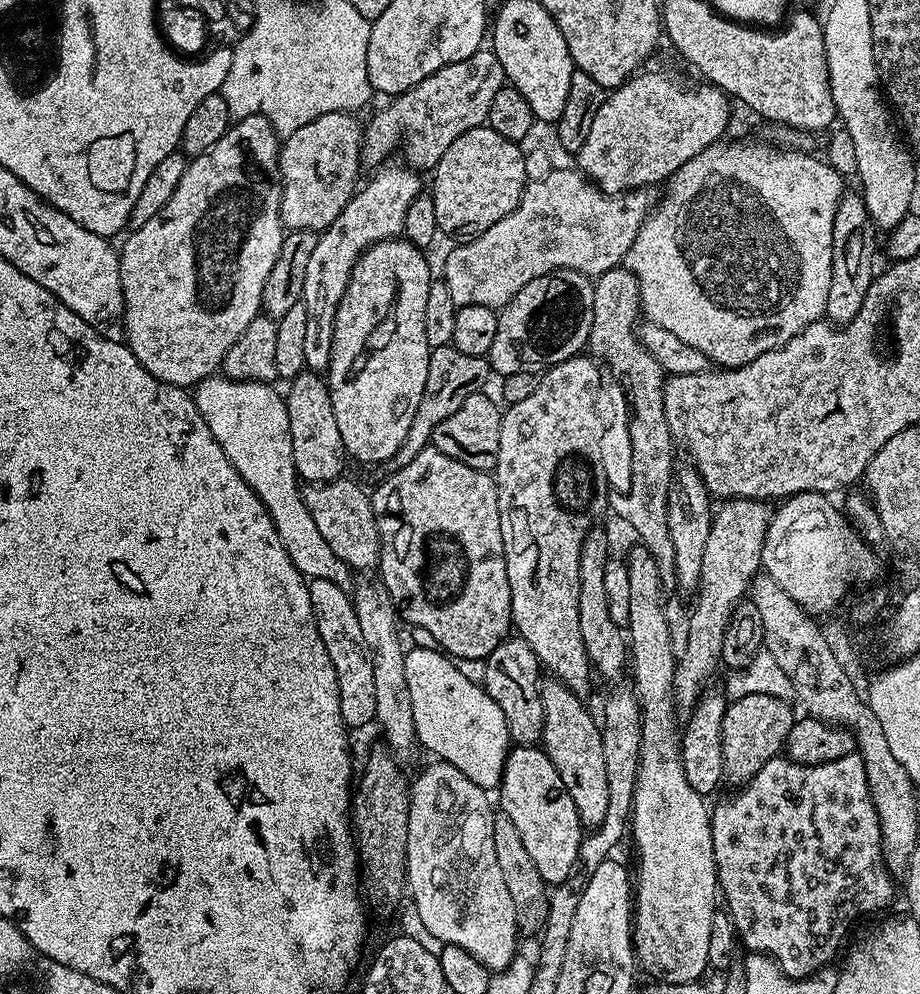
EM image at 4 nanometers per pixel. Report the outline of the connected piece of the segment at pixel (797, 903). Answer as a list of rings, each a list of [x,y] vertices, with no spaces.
[[[781,754],[775,756],[770,762],[766,762],[766,766],[762,766],[762,770],[758,770],[758,774],[754,774],[754,778],[750,778],[747,784],[733,792],[736,793],[734,793],[729,800],[722,801],[717,808],[713,807],[710,812],[712,818],[712,841],[714,842],[714,862],[716,863],[716,882],[719,891],[722,893],[723,907],[726,909],[728,917],[732,920],[732,927],[736,929],[739,943],[741,945],[744,943],[745,946],[748,947],[746,949],[749,953],[767,954],[779,964],[786,976],[793,978],[810,977],[820,972],[825,966],[832,964],[830,962],[835,958],[836,951],[838,951],[840,947],[842,947],[841,949],[845,947],[844,939],[847,938],[848,931],[852,928],[852,923],[854,923],[859,916],[864,916],[867,912],[876,912],[879,908],[886,907],[892,900],[892,883],[894,883],[894,877],[884,864],[884,847],[882,846],[882,834],[880,833],[880,819],[874,810],[874,802],[870,798],[870,786],[866,782],[864,763],[858,754],[843,756],[834,762],[822,762],[821,764],[799,764],[798,762],[788,759],[787,755]]]

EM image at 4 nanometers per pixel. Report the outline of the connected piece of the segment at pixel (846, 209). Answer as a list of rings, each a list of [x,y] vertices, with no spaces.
[[[856,190],[845,191],[840,197],[834,214],[830,294],[826,294],[824,307],[824,316],[837,326],[850,323],[858,314],[858,310],[862,310],[862,302],[872,285],[874,279],[872,255],[876,252],[876,240],[872,237],[871,231],[873,232],[873,229],[870,227],[863,195]]]

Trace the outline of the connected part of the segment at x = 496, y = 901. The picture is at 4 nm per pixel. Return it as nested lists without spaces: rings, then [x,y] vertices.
[[[437,759],[436,764],[428,764],[420,773],[416,780],[411,781],[410,795],[408,797],[408,837],[406,838],[406,854],[408,855],[408,870],[406,873],[406,884],[410,889],[411,903],[416,904],[418,913],[422,916],[423,925],[433,936],[440,939],[443,945],[453,944],[462,946],[478,962],[482,962],[489,970],[503,970],[512,963],[512,957],[517,955],[516,940],[518,941],[518,929],[516,926],[516,911],[514,904],[510,902],[510,894],[506,891],[506,882],[502,878],[502,870],[498,867],[498,857],[494,855],[494,804],[488,801],[489,793],[470,782],[462,774],[445,760]]]

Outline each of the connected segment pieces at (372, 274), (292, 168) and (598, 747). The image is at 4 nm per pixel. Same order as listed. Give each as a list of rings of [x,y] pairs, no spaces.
[[[403,238],[380,240],[371,248],[365,248],[364,253],[352,267],[352,277],[346,286],[346,294],[336,311],[334,318],[334,334],[332,335],[332,349],[330,350],[330,366],[326,373],[328,393],[330,394],[330,406],[334,406],[334,419],[338,422],[338,434],[342,434],[345,453],[349,457],[361,460],[364,464],[380,464],[391,461],[393,454],[406,442],[406,434],[414,422],[414,414],[420,405],[422,394],[426,390],[426,374],[428,373],[429,346],[426,342],[426,298],[430,294],[430,286],[434,279],[432,268],[423,251],[415,244]]]
[[[335,112],[334,114],[322,114],[322,118],[314,118],[314,122],[310,122],[306,126],[302,126],[298,130],[294,130],[294,134],[283,137],[280,154],[278,157],[278,179],[280,182],[280,221],[284,223],[285,229],[297,232],[298,230],[310,230],[317,234],[324,231],[334,222],[334,218],[338,218],[338,214],[342,214],[342,210],[350,202],[350,198],[354,195],[358,188],[356,179],[360,176],[360,168],[362,169],[362,161],[360,158],[360,142],[362,139],[361,121],[356,121],[357,117],[350,112]]]
[[[544,678],[540,682],[540,697],[544,703],[544,734],[542,747],[550,758],[554,770],[558,770],[558,778],[562,778],[562,786],[566,786],[566,794],[574,798],[574,810],[578,810],[578,818],[585,829],[591,830],[606,818],[606,809],[610,803],[606,783],[606,757],[602,755],[602,734],[600,724],[588,713],[585,701],[570,691],[562,681],[555,678]]]

